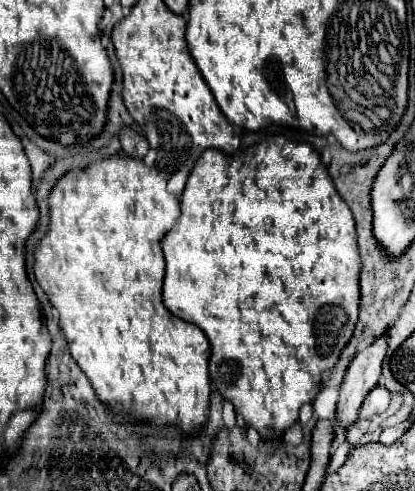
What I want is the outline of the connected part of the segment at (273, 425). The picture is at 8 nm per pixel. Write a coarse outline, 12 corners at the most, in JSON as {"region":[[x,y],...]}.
{"region":[[281,134],[197,160],[163,302],[263,440],[359,318],[355,220]]}

